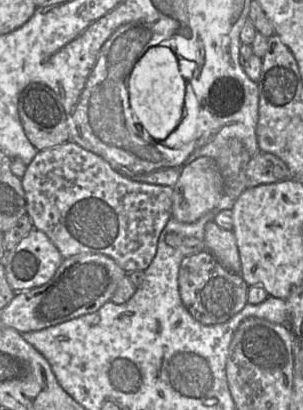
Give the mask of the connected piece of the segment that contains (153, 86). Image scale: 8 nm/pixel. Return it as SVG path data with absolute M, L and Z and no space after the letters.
M163 46L148 50L130 74L128 91L131 109L148 134L155 140L166 139L180 123L186 93L186 80L173 52Z

